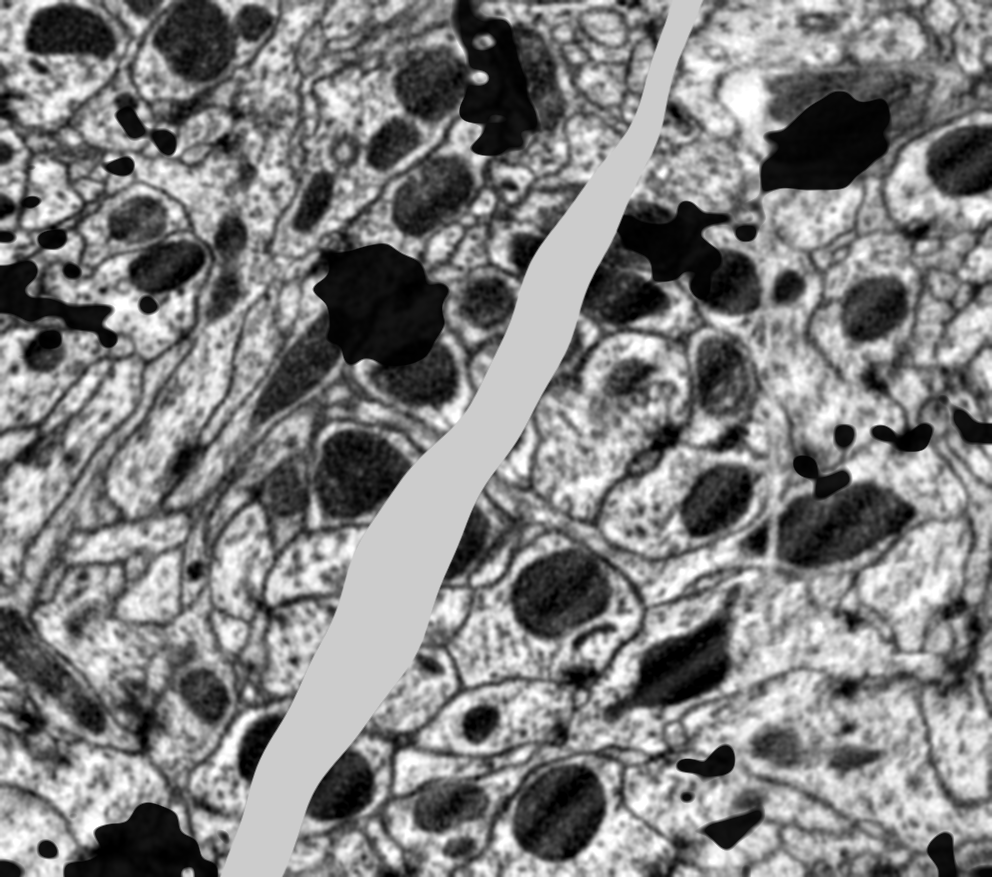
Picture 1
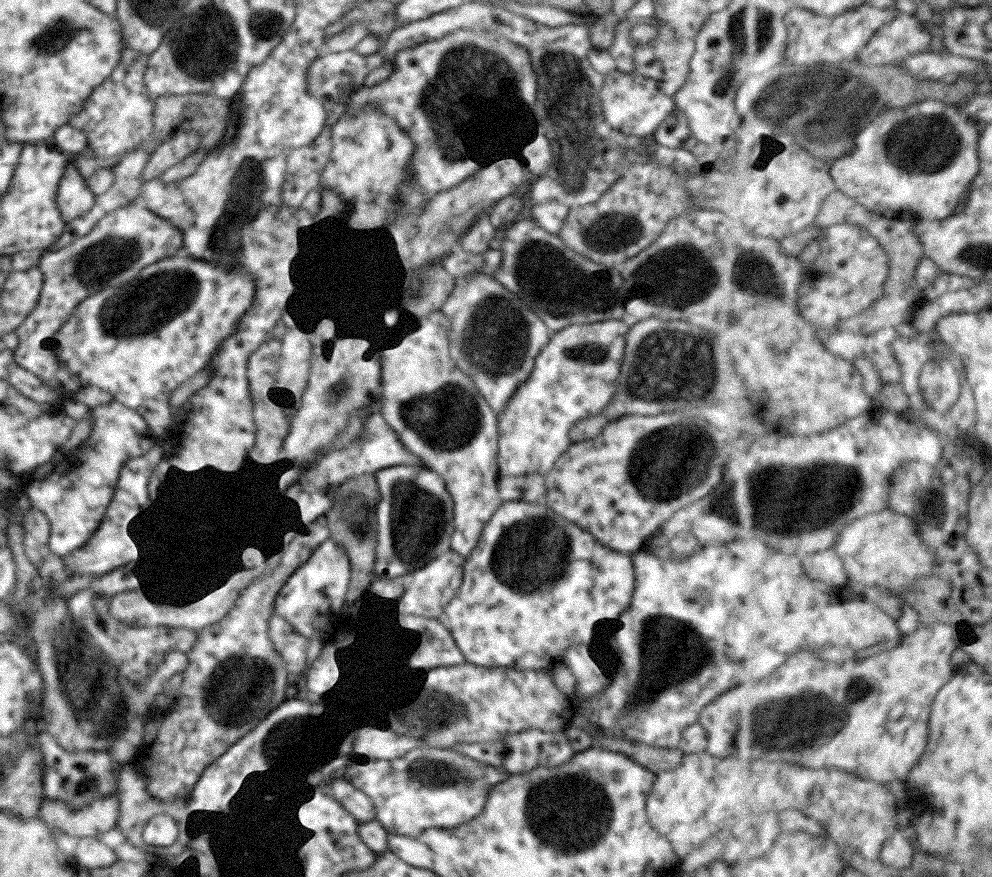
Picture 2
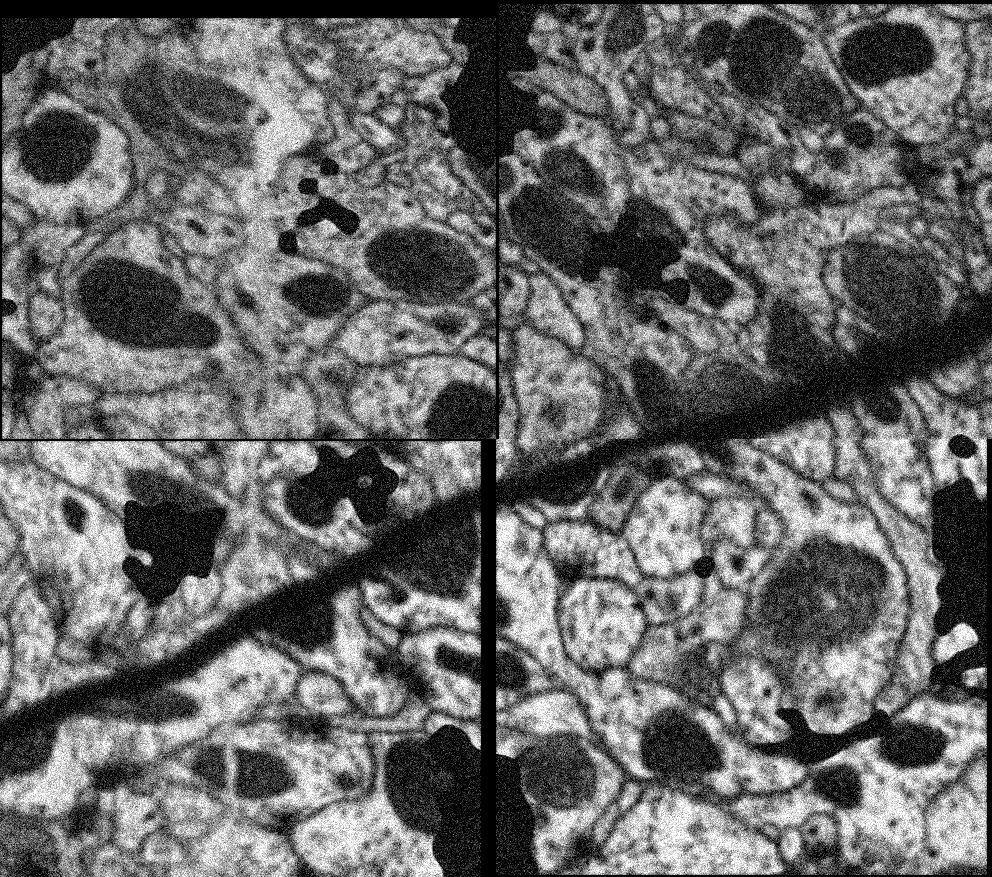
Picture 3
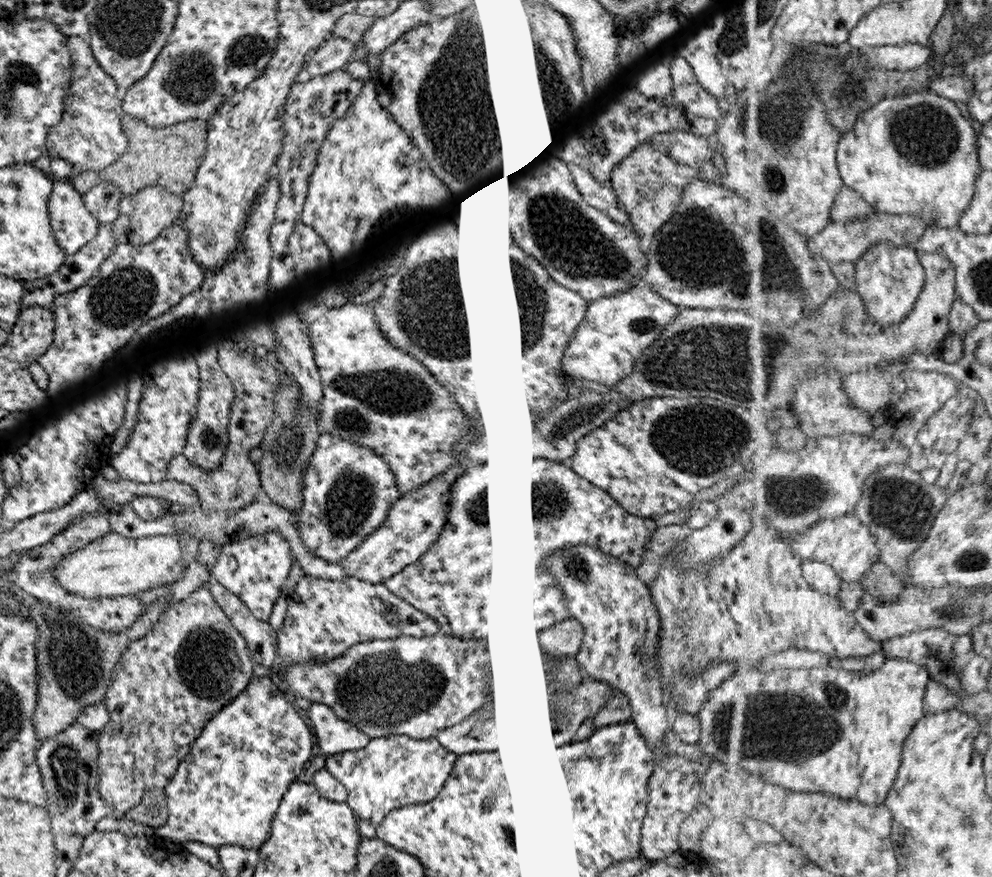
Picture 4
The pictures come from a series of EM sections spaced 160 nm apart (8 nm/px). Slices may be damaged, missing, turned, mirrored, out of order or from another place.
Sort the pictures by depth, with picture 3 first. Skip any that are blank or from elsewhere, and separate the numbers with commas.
3, 1, 2, 4

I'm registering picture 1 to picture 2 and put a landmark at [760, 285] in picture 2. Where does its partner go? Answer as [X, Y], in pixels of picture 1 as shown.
[797, 299]

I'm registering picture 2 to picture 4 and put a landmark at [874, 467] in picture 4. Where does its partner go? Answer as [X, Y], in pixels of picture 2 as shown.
[871, 450]

